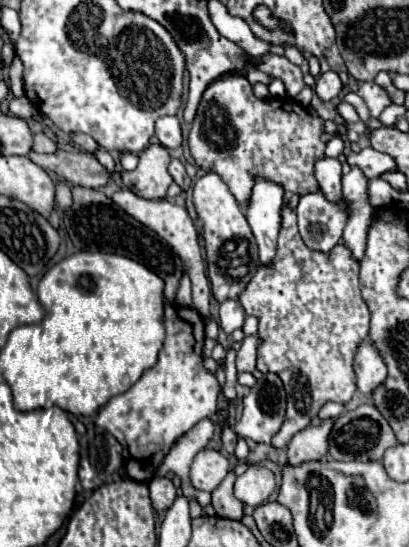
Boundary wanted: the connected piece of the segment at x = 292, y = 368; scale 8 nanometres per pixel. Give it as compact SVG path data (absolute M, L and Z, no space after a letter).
M285 204L281 213L282 224L279 234L279 246L273 262L269 266L259 264L255 276L241 292L239 302L247 316L259 318L259 348L257 348L257 370L275 372L287 392L287 416L281 430L273 436L271 444L283 448L291 438L309 426L311 418L317 416L319 408L325 402L347 404L355 394L355 370L353 360L357 346L363 340L369 340L369 318L371 312L359 292L359 260L353 258L351 250L345 244L337 244L331 252L317 252L303 244L297 227L295 210Z

